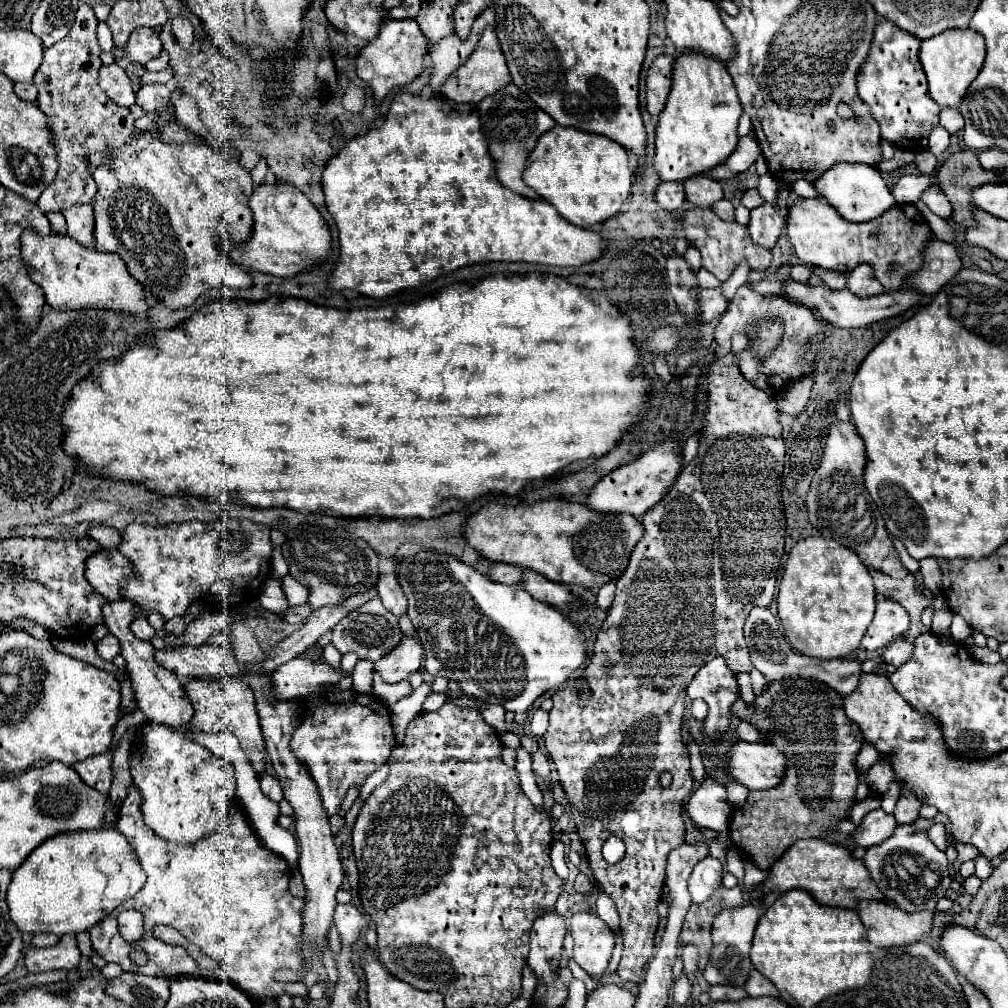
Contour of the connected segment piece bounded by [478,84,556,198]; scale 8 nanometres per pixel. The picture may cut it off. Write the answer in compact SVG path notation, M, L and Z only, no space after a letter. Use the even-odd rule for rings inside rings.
M508 84L502 90L498 90L498 94L492 94L488 98L484 98L478 104L480 110L480 120L482 120L482 134L488 140L490 146L490 154L496 162L496 174L502 186L528 196L528 198L538 198L534 194L532 188L528 188L522 180L522 172L526 168L526 158L530 156L530 152L534 150L538 138L542 134L546 134L548 130L552 130L556 126L556 122L544 112L540 110L518 86Z

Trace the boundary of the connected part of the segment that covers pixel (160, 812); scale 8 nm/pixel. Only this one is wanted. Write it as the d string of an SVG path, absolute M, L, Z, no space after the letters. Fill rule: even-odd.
M146 722L130 746L130 774L140 790L140 812L144 824L160 838L174 844L194 844L208 838L226 822L230 804L236 798L234 766L192 742L182 730L158 722Z

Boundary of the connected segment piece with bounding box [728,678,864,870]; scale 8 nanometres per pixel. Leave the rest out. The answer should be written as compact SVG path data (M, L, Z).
M790 678L784 682L772 682L768 688L756 698L756 710L748 710L738 698L732 712L754 724L770 744L784 750L788 758L786 776L780 786L764 792L750 792L746 804L738 814L732 816L728 826L730 842L748 856L756 868L770 870L772 864L800 838L824 838L828 832L838 830L838 822L848 818L850 808L856 800L856 786L858 786L858 772L856 772L856 756L864 744L860 728L854 726L842 710L842 696L830 690L828 686L812 680L798 680Z

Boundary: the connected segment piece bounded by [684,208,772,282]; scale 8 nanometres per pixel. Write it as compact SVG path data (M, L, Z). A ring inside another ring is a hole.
M692 208L692 212L684 214L684 224L700 224L700 230L696 230L696 234L692 234L692 244L700 250L702 254L702 268L706 268L708 272L712 272L720 282L726 282L730 278L730 274L734 272L734 268L746 260L752 270L768 270L770 268L770 260L772 254L770 250L756 246L748 234L746 226L740 226L738 222L722 222L716 214L704 214L704 208Z

